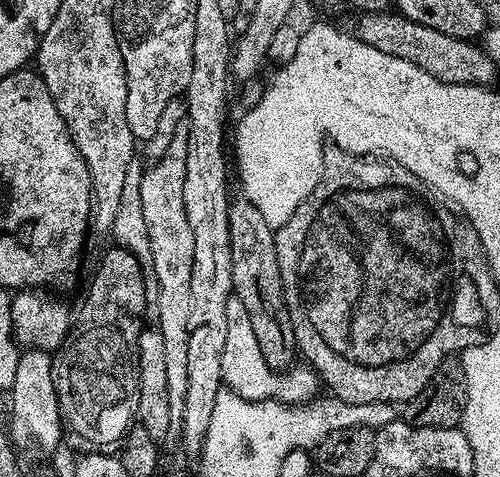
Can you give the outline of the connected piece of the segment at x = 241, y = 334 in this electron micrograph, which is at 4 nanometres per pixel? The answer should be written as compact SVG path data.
M232 297L228 300L226 309L225 348L222 349L221 377L223 386L241 395L244 399L274 399L278 403L307 403L317 398L318 376L307 365L293 365L283 373L274 369L262 357L262 349L258 349L258 340L254 337L254 329L250 329L250 316L241 305L239 299Z

